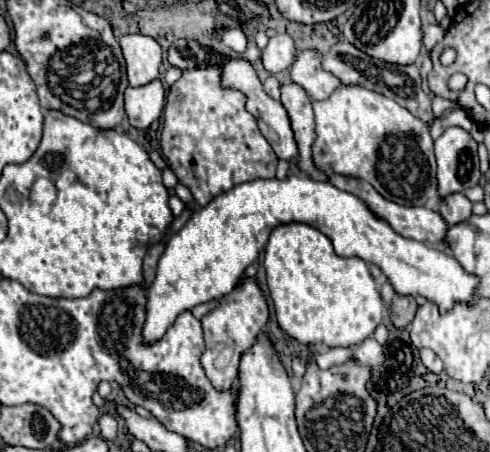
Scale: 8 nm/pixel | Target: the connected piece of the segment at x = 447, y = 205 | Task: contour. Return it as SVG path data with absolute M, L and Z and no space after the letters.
M454 192L454 194L440 200L438 214L446 220L446 224L464 222L464 220L468 220L472 216L472 202L464 194Z

